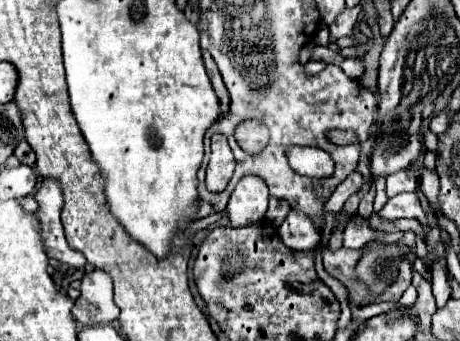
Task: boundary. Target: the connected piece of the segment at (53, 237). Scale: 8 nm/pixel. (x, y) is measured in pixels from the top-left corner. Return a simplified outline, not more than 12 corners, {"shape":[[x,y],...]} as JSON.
{"shape":[[42,180],[38,202],[46,256],[82,268],[84,254],[68,246],[60,212],[60,184]]}

